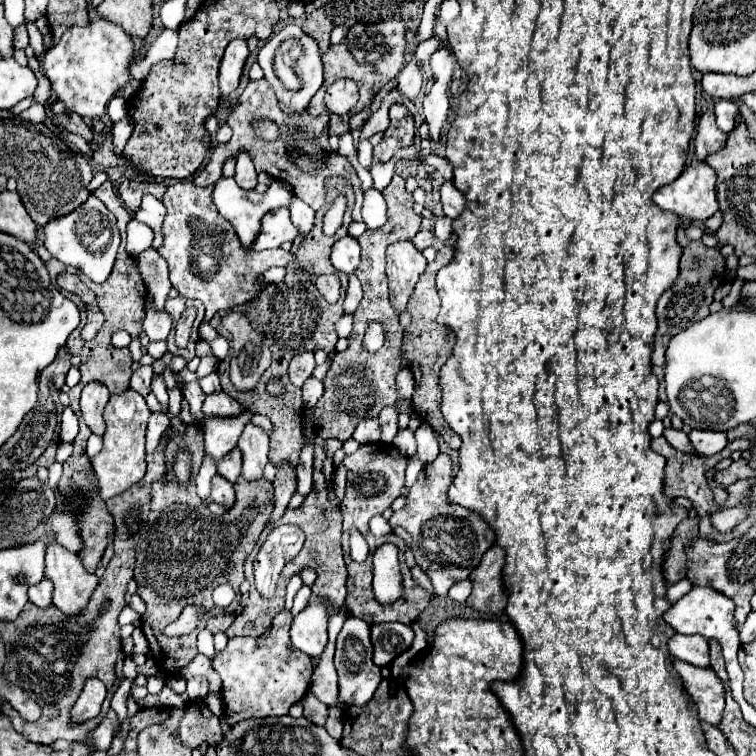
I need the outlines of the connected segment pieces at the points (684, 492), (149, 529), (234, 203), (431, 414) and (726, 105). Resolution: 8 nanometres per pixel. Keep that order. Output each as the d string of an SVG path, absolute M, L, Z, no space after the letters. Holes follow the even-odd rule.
M664 436L652 440L652 450L658 452L658 454L662 454L662 456L666 456L666 460L668 460L668 466L666 466L666 496L668 496L668 498L684 496L684 498L692 500L694 510L696 510L698 516L702 518L702 538L706 538L706 540L716 540L716 542L726 542L726 540L732 540L732 538L734 538L734 532L732 532L732 530L726 532L726 534L724 534L724 532L718 532L718 530L712 526L712 522L710 522L710 514L716 512L720 506L714 502L714 492L712 492L712 488L710 488L710 484L708 484L706 472L708 472L716 462L730 457L730 454L733 452L737 450L749 450L751 446L752 442L750 440L740 438L728 444L726 450L720 452L720 454L716 454L716 456L690 456L690 454L686 454L686 452L674 450L674 448L666 442Z
M188 426L188 432L184 436L178 436L172 430L170 442L165 447L167 483L155 481L152 484L152 512L148 516L144 536L136 544L134 580L138 582L140 598L146 602L146 612L142 614L142 632L148 638L148 646L156 664L168 676L182 672L182 668L186 668L198 654L198 628L192 634L180 638L166 638L162 634L162 628L178 620L184 606L204 606L204 610L214 608L212 590L220 584L228 582L238 594L238 586L244 582L242 564L256 546L258 536L266 526L266 518L270 518L270 510L274 508L274 488L266 478L260 478L258 482L246 482L244 478L240 478L236 482L236 504L222 516L214 516L208 510L208 502L202 502L198 498L194 484L190 484L188 488L180 486L176 478L172 478L175 455L180 447L194 454L190 474L195 478L204 454L202 442L202 430L196 426ZM206 526L210 528L208 534L204 530ZM194 538L200 538L200 554L186 554L190 552L190 548L194 548Z
M220 178L220 180L214 184L214 204L216 204L218 212L234 226L234 230L236 230L236 234L238 234L238 240L240 240L240 244L242 244L244 250L252 250L254 238L258 236L258 230L260 230L260 220L262 220L262 216L264 216L268 210L272 210L272 208L288 206L290 196L294 196L292 190L290 190L290 186L286 186L286 184L278 182L278 180L272 182L272 186L270 186L270 190L268 190L266 194L258 194L258 192L254 192L254 190L250 190L250 192L248 192L248 190L242 190L242 188L236 186L234 178Z
M442 246L442 248L438 250L436 260L426 266L426 272L422 274L420 282L416 284L416 288L414 288L414 292L412 292L410 302L408 302L408 308L406 308L408 314L412 316L412 324L410 324L410 328L404 332L406 342L402 344L402 354L406 356L408 368L410 368L410 372L414 374L414 382L416 382L416 390L414 390L414 396L412 396L412 408L414 408L414 412L416 412L424 422L428 422L428 424L434 428L434 432L440 434L442 440L444 440L450 448L458 450L460 444L462 444L462 442L460 442L460 436L458 436L454 430L450 430L450 426L446 426L446 422L444 422L444 418L442 418L442 412L440 412L440 406L438 406L438 404L440 404L440 396L438 396L438 392L440 392L440 390L438 390L438 372L440 372L440 366L450 358L452 348L454 348L454 344L456 344L456 336L454 336L454 332L452 332L448 326L436 322L436 316L438 316L438 310L440 310L440 298L438 298L438 292L436 292L436 288L434 288L434 280L436 280L438 270L452 260L452 254L454 254L454 248L452 248L452 246Z
M730 100L716 102L716 120L718 120L718 128L722 132L730 132L734 128L734 118L736 118L734 102L730 102Z

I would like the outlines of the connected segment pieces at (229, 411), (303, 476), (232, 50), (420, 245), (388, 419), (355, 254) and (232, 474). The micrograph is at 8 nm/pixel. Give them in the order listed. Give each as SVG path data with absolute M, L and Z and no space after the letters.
M218 392L218 394L210 394L206 396L204 404L202 404L202 412L206 418L232 418L236 414L242 412L242 406L230 398L226 392Z
M304 446L300 452L300 462L296 466L298 472L298 494L308 496L312 490L312 456L314 456L314 446Z
M234 40L228 44L222 64L220 64L220 90L224 96L228 96L230 92L236 90L238 80L242 76L244 64L248 58L248 48L246 48L246 40Z
M420 230L412 242L414 242L414 246L416 246L416 248L422 252L424 248L432 246L432 238L434 238L434 234L432 234L430 230Z
M396 404L386 406L386 408L380 412L378 422L380 422L380 430L382 430L380 440L390 444L390 442L394 440L396 432L398 432L398 408L396 408Z
M346 236L332 246L332 264L340 272L352 274L360 264L360 246L354 238Z
M234 448L218 462L218 474L234 484L238 480L240 472L242 472L242 452L238 448Z

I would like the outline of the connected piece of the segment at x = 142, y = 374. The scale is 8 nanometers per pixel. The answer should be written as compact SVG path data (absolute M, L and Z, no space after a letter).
M138 366L138 370L132 374L130 380L130 388L134 388L136 392L140 392L144 396L144 400L148 402L148 408L152 412L162 412L165 414L168 408L162 408L156 400L156 396L150 390L150 366Z

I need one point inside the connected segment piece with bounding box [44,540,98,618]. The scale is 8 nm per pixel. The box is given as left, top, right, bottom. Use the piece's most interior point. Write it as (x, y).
(73, 586)

